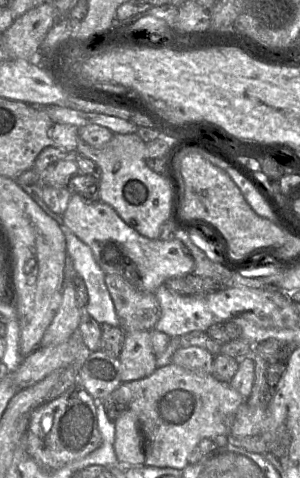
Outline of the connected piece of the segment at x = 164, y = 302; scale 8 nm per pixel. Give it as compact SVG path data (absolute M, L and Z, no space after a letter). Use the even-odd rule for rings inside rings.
M165 284L156 290L155 296L161 315L154 329L170 337L183 336L194 331L207 332L216 321L215 316L207 307L205 296L182 296L170 291Z

